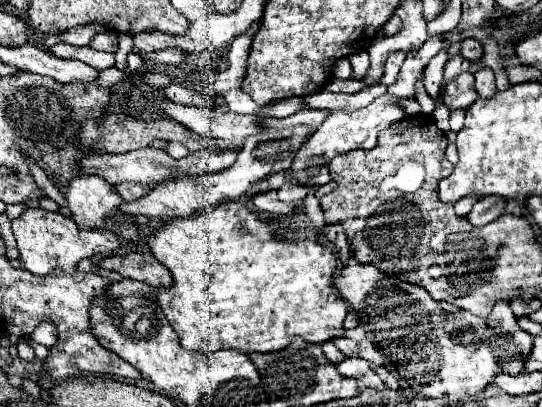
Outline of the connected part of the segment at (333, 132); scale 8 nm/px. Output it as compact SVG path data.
M382 95L378 97L372 105L352 111L352 113L332 113L326 117L326 121L314 131L314 135L308 139L308 145L304 145L304 149L300 149L300 153L296 155L296 161L290 169L290 175L308 187L314 185L324 185L330 181L330 173L328 173L328 165L330 161L340 155L340 153L348 153L354 149L372 149L376 145L378 133L382 129L386 129L388 125L394 125L398 121L402 121L406 117L404 107L400 105L400 99L394 95Z

